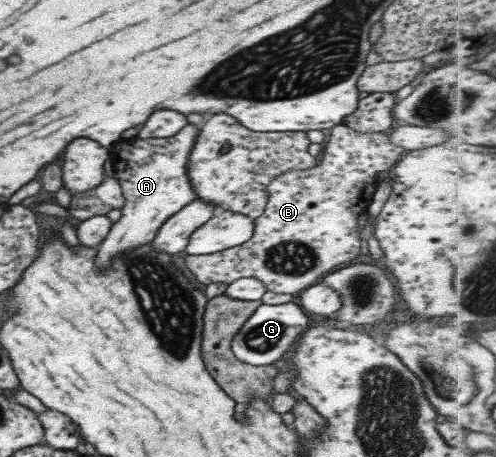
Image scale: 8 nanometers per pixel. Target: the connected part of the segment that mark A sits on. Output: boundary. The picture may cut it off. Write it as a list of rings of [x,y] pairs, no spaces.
[[[187,122],[175,136],[164,138],[118,139],[109,147],[108,159],[117,175],[124,199],[120,217],[111,224],[106,236],[96,247],[95,269],[103,271],[121,252],[151,242],[161,224],[177,210],[196,198],[186,165],[198,128]]]

